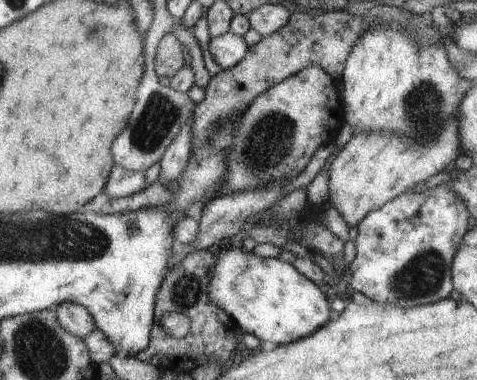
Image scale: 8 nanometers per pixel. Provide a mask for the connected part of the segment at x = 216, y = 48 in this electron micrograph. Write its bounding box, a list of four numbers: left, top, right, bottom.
[209,31,249,70]

